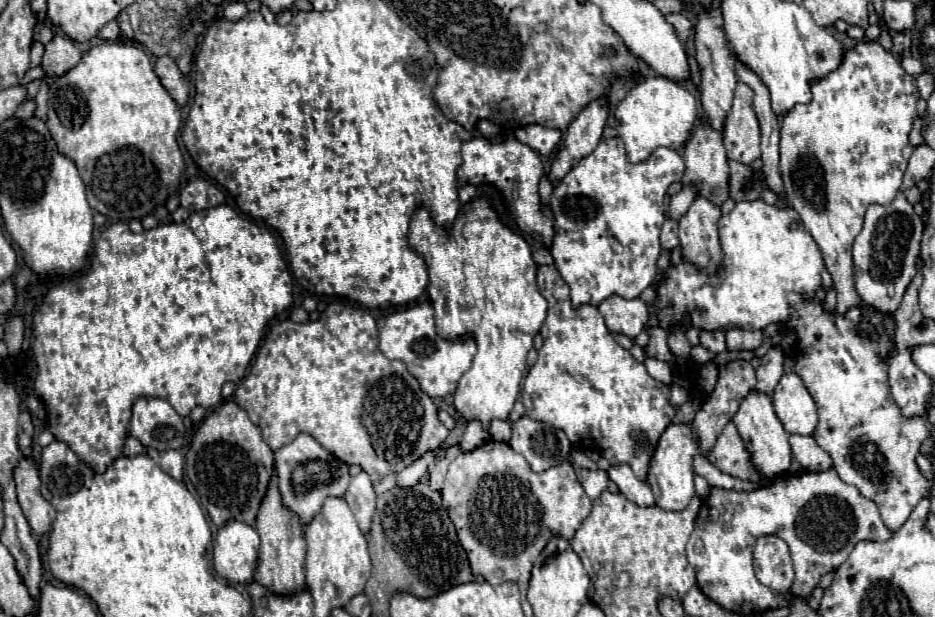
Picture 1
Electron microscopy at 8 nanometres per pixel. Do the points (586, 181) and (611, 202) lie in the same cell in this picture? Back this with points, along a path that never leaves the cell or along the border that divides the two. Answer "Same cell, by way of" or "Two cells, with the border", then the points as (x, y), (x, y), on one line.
Same cell, by way of (598, 191)

